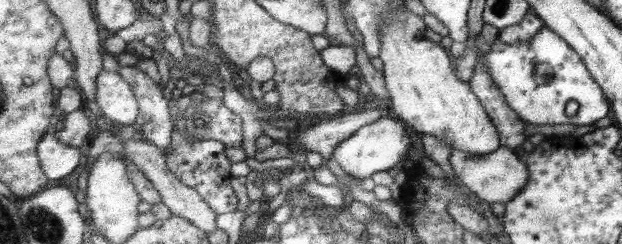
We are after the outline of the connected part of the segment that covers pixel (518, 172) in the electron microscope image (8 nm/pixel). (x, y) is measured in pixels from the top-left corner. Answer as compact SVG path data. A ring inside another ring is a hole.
M498 148L494 154L484 154L484 156L470 156L466 152L454 150L450 154L450 164L454 174L458 176L458 184L464 184L470 192L474 192L480 202L484 204L508 204L512 202L512 198L524 190L524 186L530 180L530 170L524 164L524 158L518 158L516 152L512 152L510 148Z

